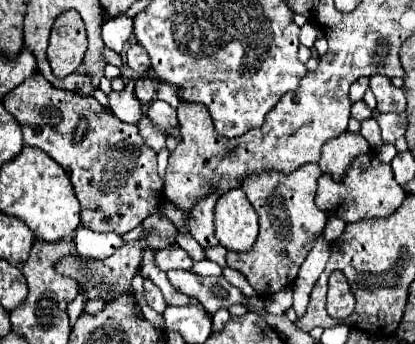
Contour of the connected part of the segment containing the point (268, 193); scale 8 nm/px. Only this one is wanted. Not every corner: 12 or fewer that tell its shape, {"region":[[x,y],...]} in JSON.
{"region":[[318,163],[240,179],[260,217],[228,251],[260,297],[288,287],[326,225]]}

